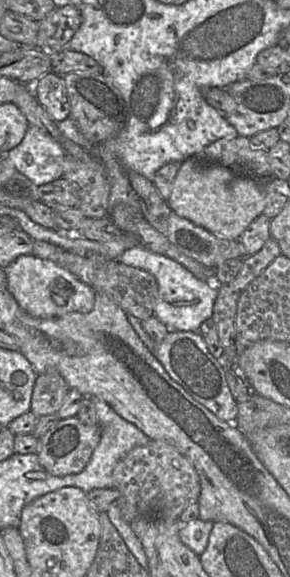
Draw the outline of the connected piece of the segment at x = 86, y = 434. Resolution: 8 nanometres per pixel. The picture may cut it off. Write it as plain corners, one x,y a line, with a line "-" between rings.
76,417
60,420
39,439
38,458
44,469
53,476
67,476
80,473
88,464
101,438
99,424
89,426

